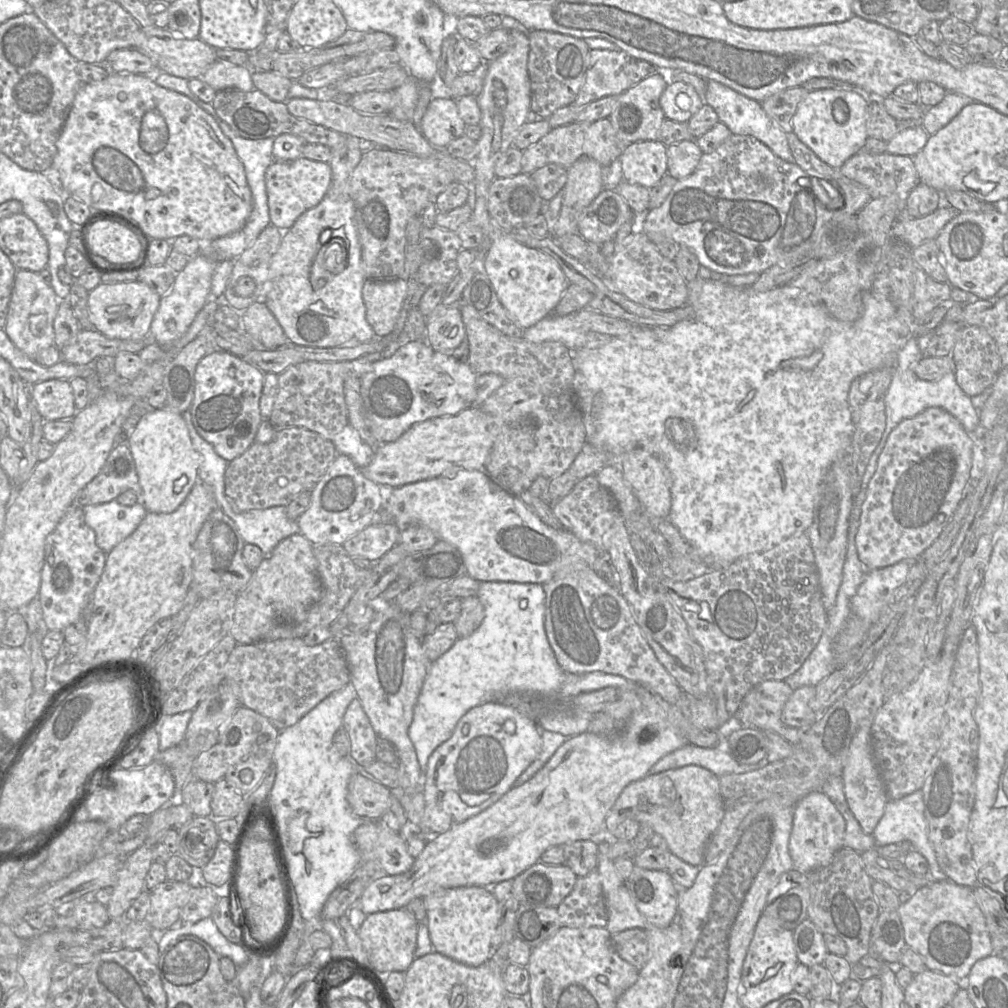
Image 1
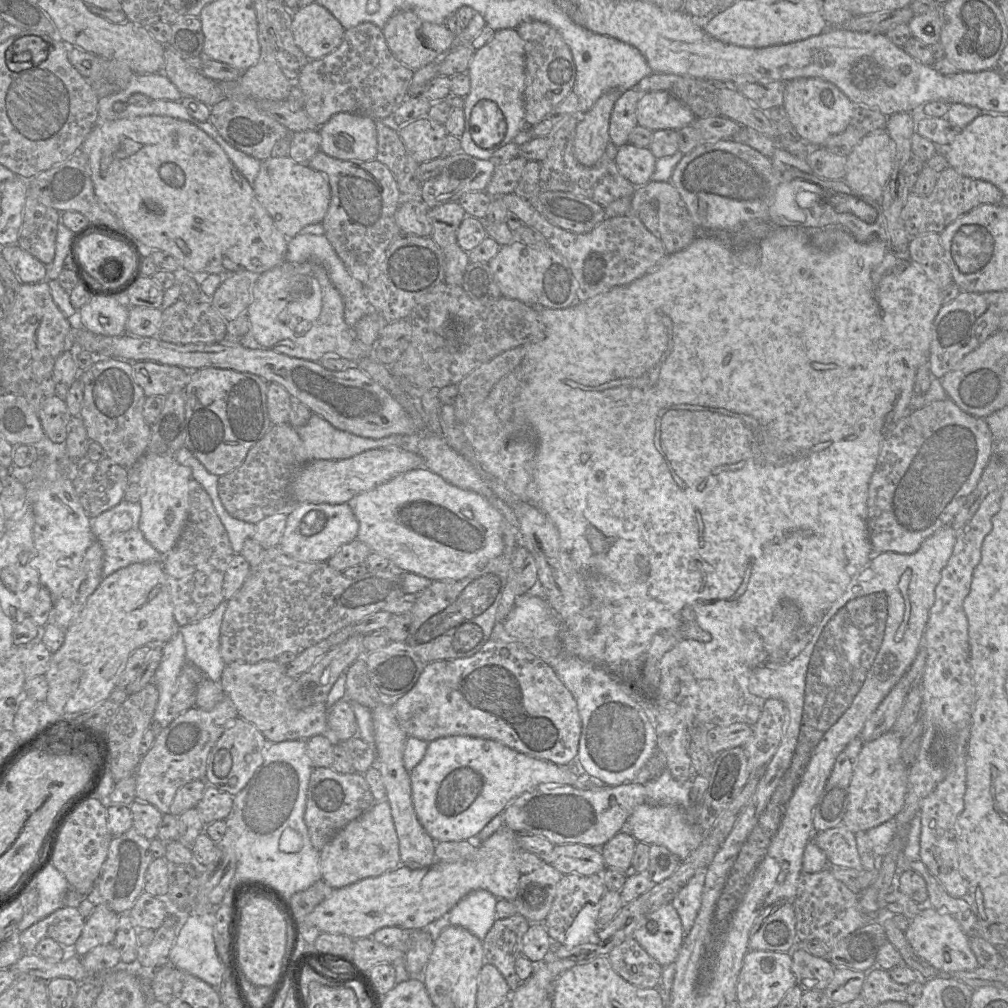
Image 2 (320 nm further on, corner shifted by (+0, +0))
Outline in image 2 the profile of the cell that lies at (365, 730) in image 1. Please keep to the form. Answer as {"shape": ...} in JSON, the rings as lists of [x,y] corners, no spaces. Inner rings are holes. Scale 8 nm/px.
{"shape":[[[348,699],[339,700],[327,709],[328,731],[336,742],[342,742],[358,735],[358,724]]]}

